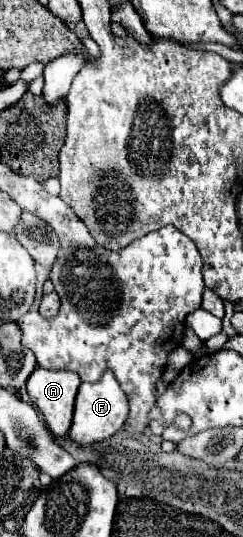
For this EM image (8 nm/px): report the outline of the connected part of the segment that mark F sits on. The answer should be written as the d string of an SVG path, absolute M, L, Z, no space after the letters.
M105 371L105 375L97 383L81 383L77 399L75 399L73 423L71 423L71 429L67 435L71 437L71 441L75 441L79 445L103 441L123 427L127 413L129 413L129 405L127 405L127 397L125 397L123 389L119 387L115 375L111 371Z

